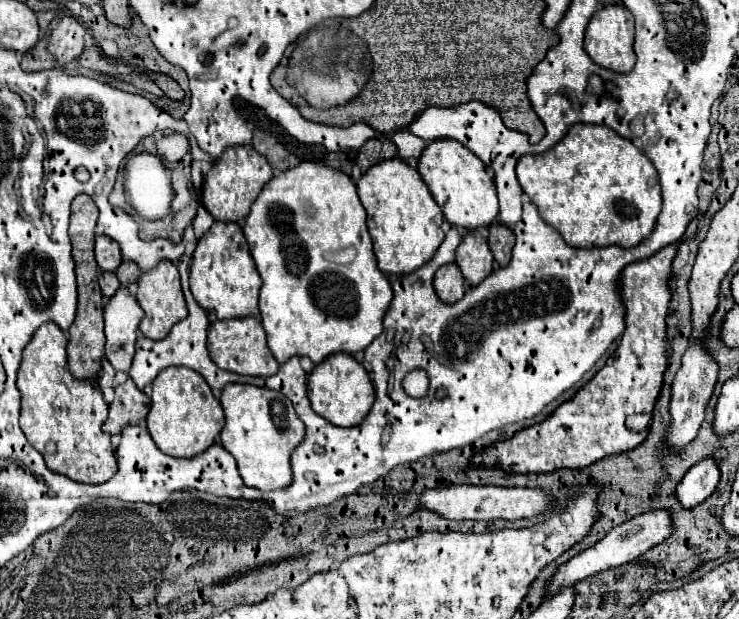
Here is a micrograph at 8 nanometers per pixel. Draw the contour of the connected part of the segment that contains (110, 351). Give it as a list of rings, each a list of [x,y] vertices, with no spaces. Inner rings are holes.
[[[120,287],[116,295],[104,305],[104,333],[106,333],[106,359],[116,371],[128,371],[134,357],[136,329],[144,317],[138,301],[128,293],[126,287]]]

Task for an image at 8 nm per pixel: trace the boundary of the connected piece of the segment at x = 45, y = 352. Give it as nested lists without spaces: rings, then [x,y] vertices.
[[[48,321],[36,329],[22,351],[18,391],[22,395],[20,427],[28,441],[44,455],[46,465],[74,481],[102,483],[116,473],[116,455],[110,435],[102,431],[108,403],[94,379],[76,379],[68,369],[64,331]]]

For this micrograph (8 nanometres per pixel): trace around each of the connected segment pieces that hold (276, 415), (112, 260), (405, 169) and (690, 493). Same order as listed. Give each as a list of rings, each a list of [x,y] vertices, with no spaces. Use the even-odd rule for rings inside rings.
[[[228,383],[220,393],[220,403],[226,417],[220,433],[222,445],[236,459],[244,485],[258,487],[262,491],[286,487],[292,481],[292,447],[296,447],[296,443],[304,437],[304,425],[300,423],[290,399],[274,389],[248,383]]]
[[[96,235],[96,263],[102,271],[116,271],[116,267],[122,263],[120,247],[114,239],[108,239],[106,235]]]
[[[400,157],[376,163],[358,181],[358,195],[368,215],[366,223],[382,273],[406,275],[432,259],[444,241],[444,231],[440,227],[444,215],[414,167],[404,163]]]
[[[704,459],[704,463],[696,463],[696,467],[692,467],[688,475],[684,475],[674,495],[684,509],[690,509],[700,505],[716,489],[718,481],[720,481],[720,471],[716,467],[716,461]]]

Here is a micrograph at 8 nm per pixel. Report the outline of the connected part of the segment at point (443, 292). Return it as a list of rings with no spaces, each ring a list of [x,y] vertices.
[[[448,263],[442,265],[436,275],[434,275],[434,289],[436,295],[444,301],[444,303],[454,303],[464,295],[464,279],[462,273],[458,269],[456,263]]]

